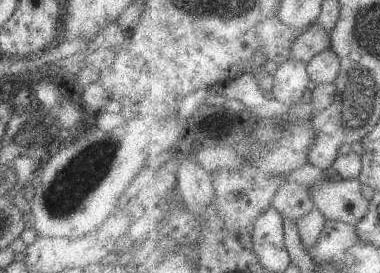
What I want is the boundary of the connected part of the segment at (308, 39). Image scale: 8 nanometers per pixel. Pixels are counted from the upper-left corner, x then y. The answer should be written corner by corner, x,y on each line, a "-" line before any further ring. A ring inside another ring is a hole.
322,25
312,26
302,35
292,47
292,59
310,64
314,57
332,48
333,41
330,33

